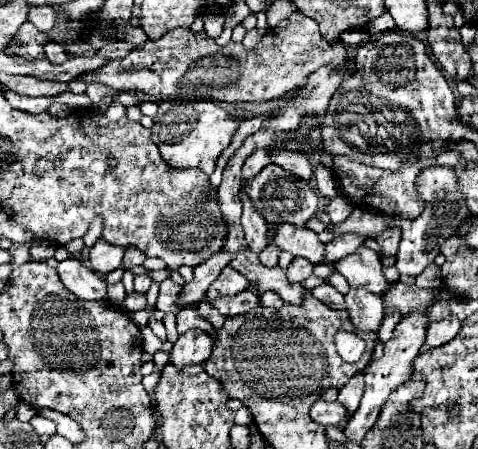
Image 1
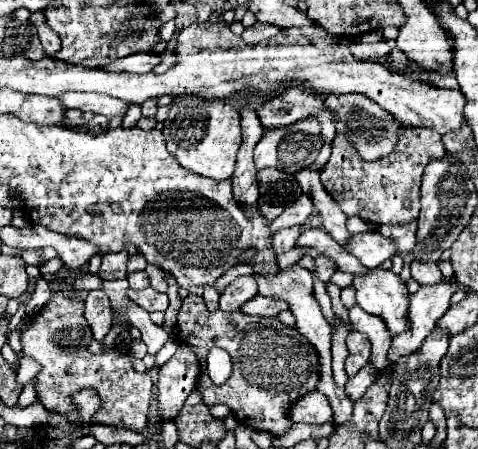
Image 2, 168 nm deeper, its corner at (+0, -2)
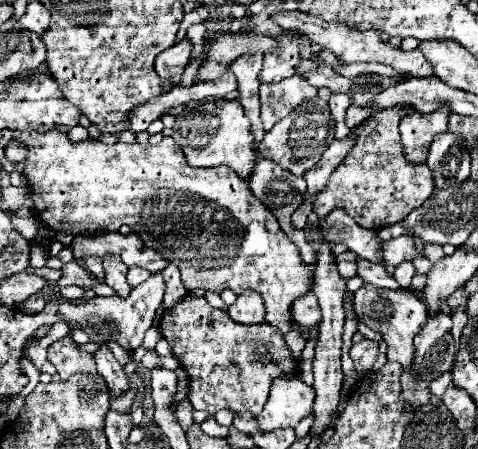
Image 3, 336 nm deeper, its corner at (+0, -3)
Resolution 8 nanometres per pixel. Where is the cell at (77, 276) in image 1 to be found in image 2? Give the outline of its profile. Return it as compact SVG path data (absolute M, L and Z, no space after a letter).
M88 292L84 304L84 316L92 328L92 336L98 342L104 342L108 330L112 328L112 308L106 292Z

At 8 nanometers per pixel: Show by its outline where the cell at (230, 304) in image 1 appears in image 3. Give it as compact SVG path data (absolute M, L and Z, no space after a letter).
M308 293L304 297L298 297L292 303L290 309L290 317L294 323L302 325L302 327L312 327L316 323L320 323L320 307L318 307L318 299L314 293Z

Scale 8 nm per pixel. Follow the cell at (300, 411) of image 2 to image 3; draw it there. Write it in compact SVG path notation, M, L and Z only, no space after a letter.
M276 379L270 389L270 397L256 417L262 431L274 431L278 427L294 427L312 413L314 387L296 379Z

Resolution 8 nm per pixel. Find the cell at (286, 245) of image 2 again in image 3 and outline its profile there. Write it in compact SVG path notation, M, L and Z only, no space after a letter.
M304 201L304 203L294 211L294 215L292 215L292 225L294 225L296 229L304 229L310 211L312 211L312 201Z

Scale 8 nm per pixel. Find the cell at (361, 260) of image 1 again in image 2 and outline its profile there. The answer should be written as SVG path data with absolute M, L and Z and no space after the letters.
M372 268L366 276L354 278L358 306L384 320L392 336L408 330L408 290L392 270Z

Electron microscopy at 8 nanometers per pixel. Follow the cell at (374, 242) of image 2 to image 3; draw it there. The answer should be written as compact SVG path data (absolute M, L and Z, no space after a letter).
M400 235L390 241L382 241L380 245L380 255L382 255L382 265L398 265L402 261L416 261L418 253L414 251L414 239L410 235Z

